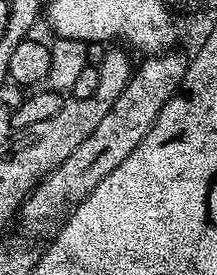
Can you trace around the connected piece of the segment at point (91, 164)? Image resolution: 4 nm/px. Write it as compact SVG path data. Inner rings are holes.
M168 51L166 53L156 53L144 56L143 62L138 62L137 68L132 72L129 83L121 95L109 107L109 115L97 123L97 131L61 163L48 174L47 177L36 186L34 190L24 200L17 212L17 221L28 229L26 232L50 234L60 223L66 221L68 215L117 167L117 163L125 160L125 155L145 139L147 132L153 127L157 115L173 99L173 95L181 87L181 83L187 74L188 54L179 53L180 51Z

